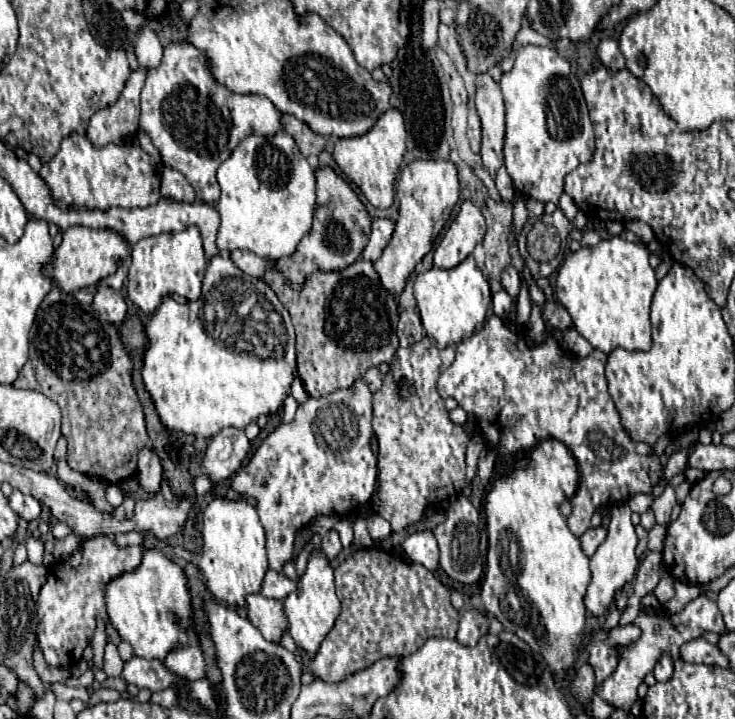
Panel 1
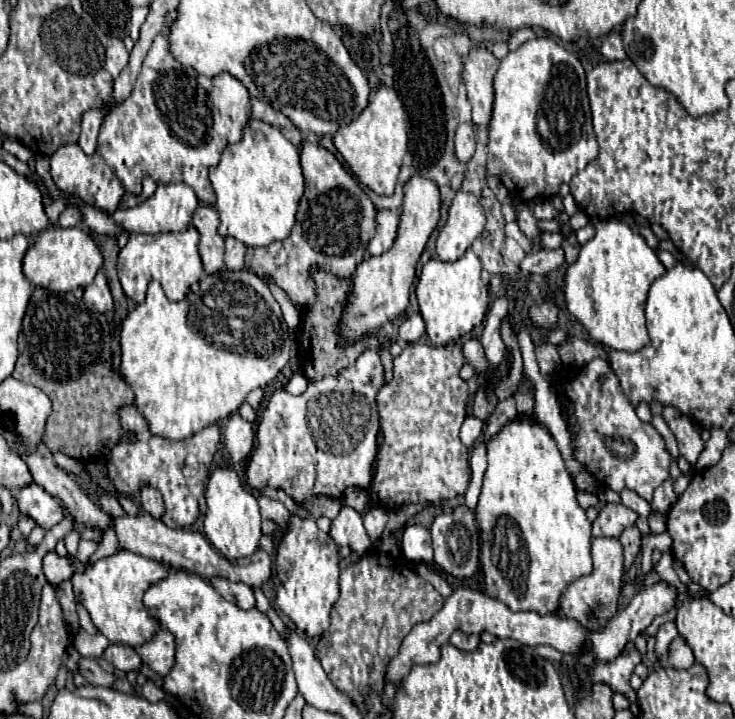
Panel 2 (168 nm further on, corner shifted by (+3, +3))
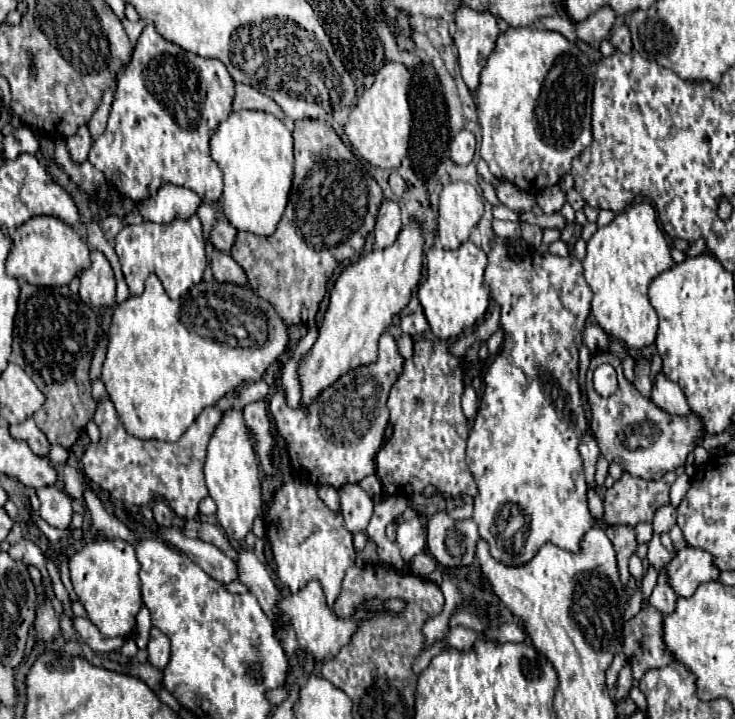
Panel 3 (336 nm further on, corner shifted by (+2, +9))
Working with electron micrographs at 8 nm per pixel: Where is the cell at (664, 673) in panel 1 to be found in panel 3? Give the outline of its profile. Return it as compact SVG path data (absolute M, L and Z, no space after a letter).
M661 571L649 603L651 603L651 607L657 609L663 617L667 617L667 615L671 615L671 613L675 611L675 601L677 601L677 595L673 593L673 589L669 589L667 579L665 579L665 573Z

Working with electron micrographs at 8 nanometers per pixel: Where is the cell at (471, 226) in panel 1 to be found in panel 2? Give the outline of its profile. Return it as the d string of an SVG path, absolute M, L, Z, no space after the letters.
M456 191L448 209L448 219L436 239L438 257L442 261L460 259L464 251L472 245L472 241L480 237L484 223L484 207L476 199L476 195Z

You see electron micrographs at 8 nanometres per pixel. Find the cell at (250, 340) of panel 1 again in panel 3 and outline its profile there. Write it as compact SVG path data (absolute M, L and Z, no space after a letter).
M149 275L149 279L145 281L145 291L139 295L139 297L129 297L125 299L121 305L115 307L113 311L113 319L111 319L111 329L109 329L109 347L107 347L107 359L103 363L103 375L101 375L101 381L105 383L107 387L107 393L111 397L111 401L115 403L115 409L119 413L119 419L123 421L125 429L139 437L139 439L163 439L163 441L177 441L191 425L193 421L199 417L199 413L205 409L205 407L211 407L211 405L217 405L219 399L223 399L227 393L231 391L237 391L241 385L245 383L253 383L253 381L259 381L263 377L263 373L267 371L269 365L273 365L279 355L283 355L283 351L287 349L287 343L289 343L289 333L287 333L287 327L285 323L281 321L281 317L277 315L277 311L273 309L273 305L259 297L255 289L247 287L247 285L237 285L237 283L219 283L219 281L211 281L211 283L199 283L199 293L187 293L183 299L177 299L173 301L157 275Z

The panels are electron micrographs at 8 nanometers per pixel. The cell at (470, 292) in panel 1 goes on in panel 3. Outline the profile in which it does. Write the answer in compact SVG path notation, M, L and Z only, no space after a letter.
M465 241L459 249L447 251L439 243L427 251L427 279L419 285L417 297L425 309L425 317L433 335L439 339L457 337L465 327L475 325L483 319L489 305L489 287L483 281L483 271L487 267L487 255Z

